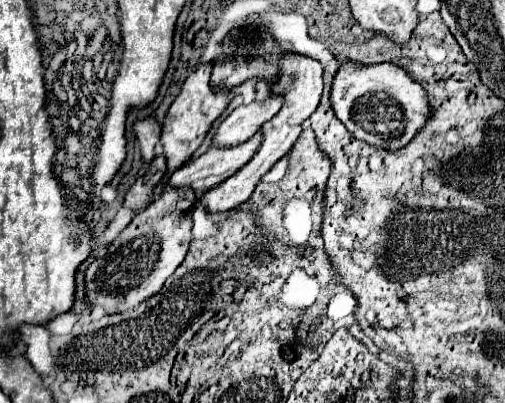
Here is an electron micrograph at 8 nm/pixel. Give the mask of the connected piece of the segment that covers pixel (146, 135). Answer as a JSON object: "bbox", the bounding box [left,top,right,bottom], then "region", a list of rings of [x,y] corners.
{"bbox":[134,116,160,162],"region":[[[146,116],[140,120],[134,120],[134,134],[142,148],[142,158],[150,162],[158,152],[158,138],[160,138],[160,124],[154,120],[154,116]]]}

